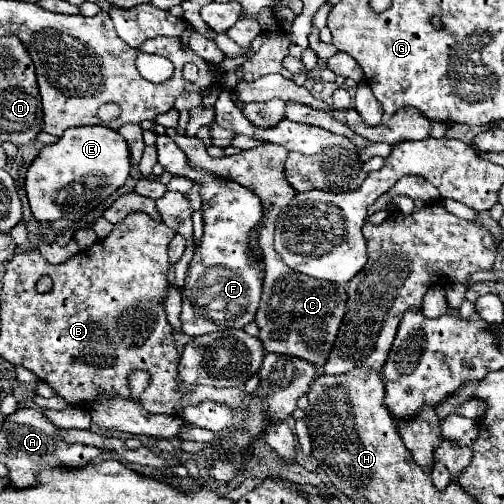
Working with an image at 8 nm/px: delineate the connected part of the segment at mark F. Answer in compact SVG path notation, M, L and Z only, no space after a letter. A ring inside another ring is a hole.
M157 135L155 147L159 153L159 163L167 171L171 171L173 175L189 177L203 185L201 211L205 227L201 243L195 249L195 255L189 263L185 287L181 291L181 329L189 337L197 337L219 329L241 329L243 325L253 321L261 299L263 277L259 277L259 269L251 269L247 261L247 233L251 233L251 227L255 227L259 223L259 217L263 217L261 201L245 185L217 177L207 171L191 169L187 165L185 153L179 149L179 145L175 145L175 141L169 135Z

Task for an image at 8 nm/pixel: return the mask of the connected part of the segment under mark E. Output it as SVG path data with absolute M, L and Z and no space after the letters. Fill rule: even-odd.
M101 125L67 129L57 143L41 149L27 171L25 191L33 217L39 223L53 223L57 219L77 221L119 189L129 173L129 147L117 131Z

